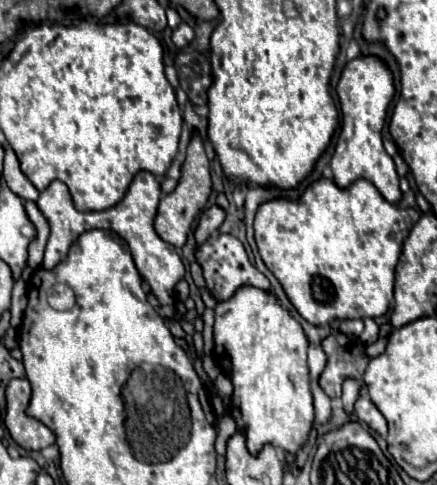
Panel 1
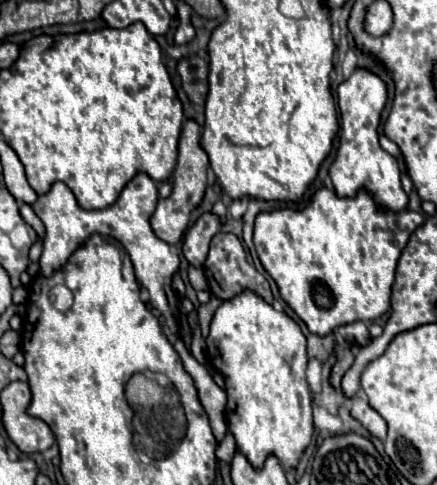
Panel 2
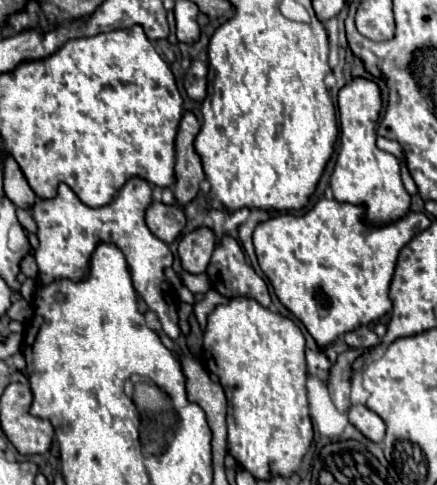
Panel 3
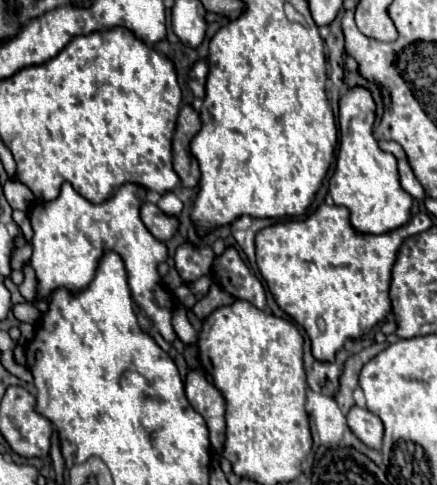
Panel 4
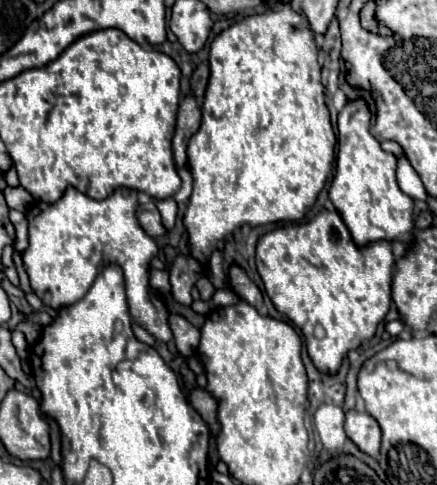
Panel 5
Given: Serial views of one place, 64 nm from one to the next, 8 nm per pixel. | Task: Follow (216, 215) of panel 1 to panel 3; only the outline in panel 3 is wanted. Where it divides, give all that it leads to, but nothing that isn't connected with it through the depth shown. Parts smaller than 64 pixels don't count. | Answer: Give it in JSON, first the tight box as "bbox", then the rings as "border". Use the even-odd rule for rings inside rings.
{"bbox":[178,228,214,274],"border":[[[198,228],[186,234],[178,244],[180,264],[190,274],[206,272],[212,252],[214,252],[214,232],[208,228]]]}

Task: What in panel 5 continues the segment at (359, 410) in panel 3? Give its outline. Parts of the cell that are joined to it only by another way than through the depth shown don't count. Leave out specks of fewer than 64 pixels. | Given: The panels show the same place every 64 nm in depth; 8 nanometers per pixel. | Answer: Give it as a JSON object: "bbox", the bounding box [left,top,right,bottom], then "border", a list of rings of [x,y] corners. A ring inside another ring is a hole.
{"bbox":[344,410,380,458],"border":[[[356,410],[346,412],[344,424],[346,436],[362,450],[364,454],[376,458],[380,452],[380,426],[370,414],[358,414]]]}

